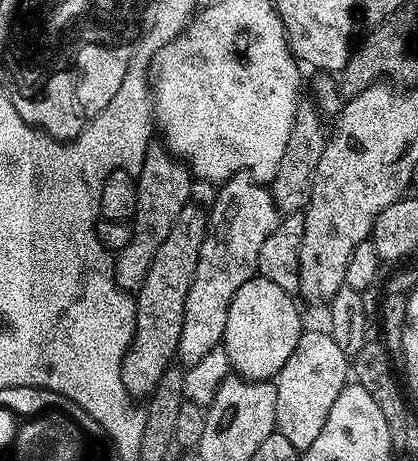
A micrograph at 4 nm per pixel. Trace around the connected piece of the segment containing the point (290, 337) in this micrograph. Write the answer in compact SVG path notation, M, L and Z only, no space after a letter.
M259 276L246 280L234 300L230 300L230 312L226 312L226 332L223 347L230 356L233 371L241 378L253 378L256 382L275 379L282 364L290 360L290 352L298 345L302 333L297 299L282 292L278 284Z

